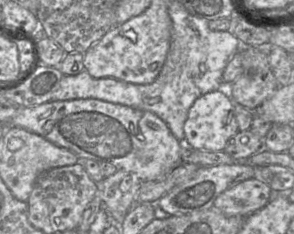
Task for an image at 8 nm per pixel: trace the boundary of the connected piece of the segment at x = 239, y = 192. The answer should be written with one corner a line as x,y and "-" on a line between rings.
255,179
241,181
221,193
213,206
229,216
248,217
262,209
270,199
271,188

